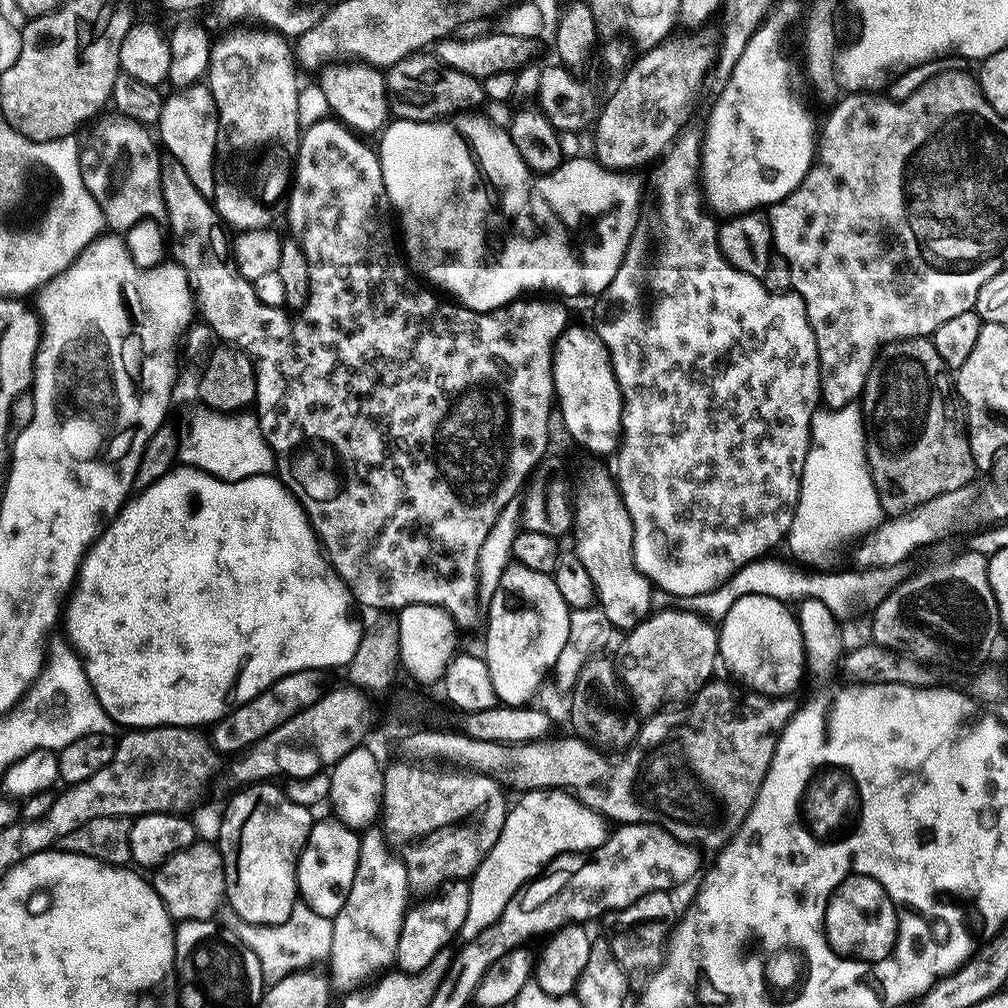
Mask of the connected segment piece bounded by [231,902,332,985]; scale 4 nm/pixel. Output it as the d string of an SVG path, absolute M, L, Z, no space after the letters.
M297 902L290 910L290 918L281 924L246 924L236 922L231 925L234 934L258 954L262 966L262 978L265 985L277 984L295 972L302 972L316 966L316 963L327 961L332 945L332 921L322 914L314 914L310 906Z

